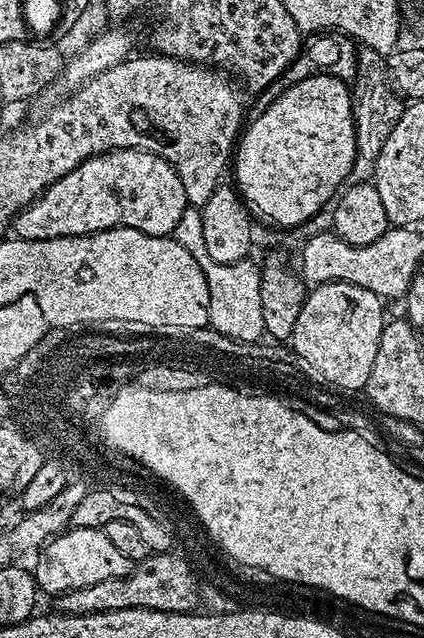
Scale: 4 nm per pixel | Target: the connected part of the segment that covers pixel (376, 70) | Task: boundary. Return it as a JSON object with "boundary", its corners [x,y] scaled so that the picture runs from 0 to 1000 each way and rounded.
{"boundary":[[[844,75],[844,96],[835,105],[830,127],[830,155],[835,158],[835,202],[840,204],[840,235],[825,282],[840,288],[880,284],[882,257],[892,251],[906,223],[915,223],[915,210],[943,191],[943,179],[953,168],[950,152],[920,130],[920,116],[910,111],[910,88],[875,75]]]}

